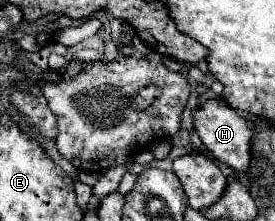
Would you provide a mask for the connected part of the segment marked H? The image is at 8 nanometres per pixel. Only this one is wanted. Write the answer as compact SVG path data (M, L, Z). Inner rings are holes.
M207 101L201 109L193 111L193 123L195 129L203 141L203 145L213 153L213 157L225 165L229 165L237 173L247 173L247 167L251 163L251 131L253 123L241 117L235 109L227 107L219 101Z

